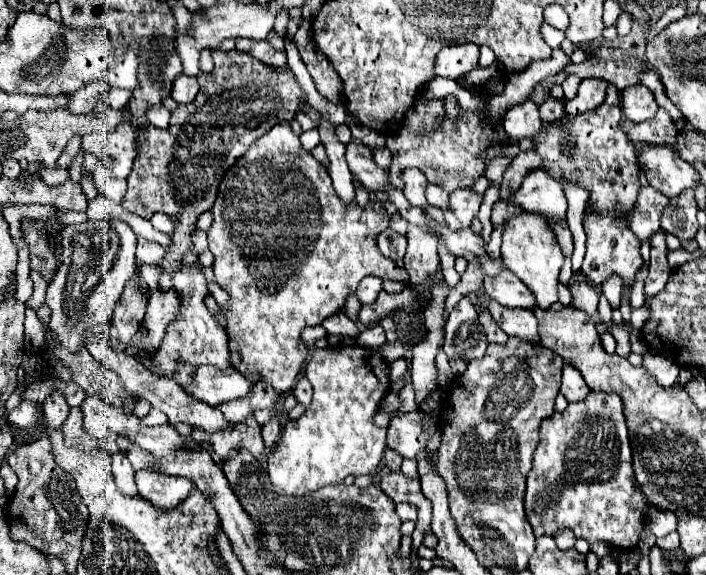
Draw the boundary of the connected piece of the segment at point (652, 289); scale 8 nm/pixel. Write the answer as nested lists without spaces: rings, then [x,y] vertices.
[[[656,232],[650,238],[650,270],[648,270],[648,278],[646,278],[646,286],[644,286],[644,296],[652,298],[652,294],[658,294],[662,290],[662,286],[666,286],[668,276],[670,276],[670,266],[666,260],[668,248],[666,248],[666,240],[664,240],[664,232]]]

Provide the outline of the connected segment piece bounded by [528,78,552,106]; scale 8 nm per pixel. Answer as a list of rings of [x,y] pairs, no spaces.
[[[544,78],[540,84],[536,84],[536,88],[532,90],[532,94],[528,96],[536,106],[540,106],[542,102],[546,102],[546,98],[550,98],[550,90],[552,86],[548,86],[548,78]]]

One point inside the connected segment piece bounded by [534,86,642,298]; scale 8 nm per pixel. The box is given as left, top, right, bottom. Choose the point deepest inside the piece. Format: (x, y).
(591, 149)

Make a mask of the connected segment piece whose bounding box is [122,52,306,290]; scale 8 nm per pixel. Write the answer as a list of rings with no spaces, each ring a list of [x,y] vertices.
[[[214,52],[214,70],[210,74],[200,74],[200,92],[196,100],[188,106],[178,106],[172,112],[170,126],[166,130],[156,130],[156,126],[146,124],[146,130],[142,130],[142,142],[138,144],[138,156],[132,168],[132,174],[128,176],[128,190],[122,198],[122,206],[128,212],[134,212],[142,218],[152,218],[156,212],[168,214],[174,222],[174,234],[170,236],[172,248],[164,254],[164,258],[158,262],[162,268],[162,278],[158,282],[160,290],[172,290],[174,282],[172,276],[176,270],[182,268],[182,258],[186,250],[192,248],[192,234],[196,230],[196,220],[202,212],[210,210],[214,204],[220,180],[224,178],[224,172],[254,144],[266,130],[276,126],[278,122],[290,122],[296,118],[298,110],[306,104],[306,94],[300,90],[296,76],[286,70],[274,70],[266,64],[254,62],[250,56],[248,62],[238,62],[238,52]]]

